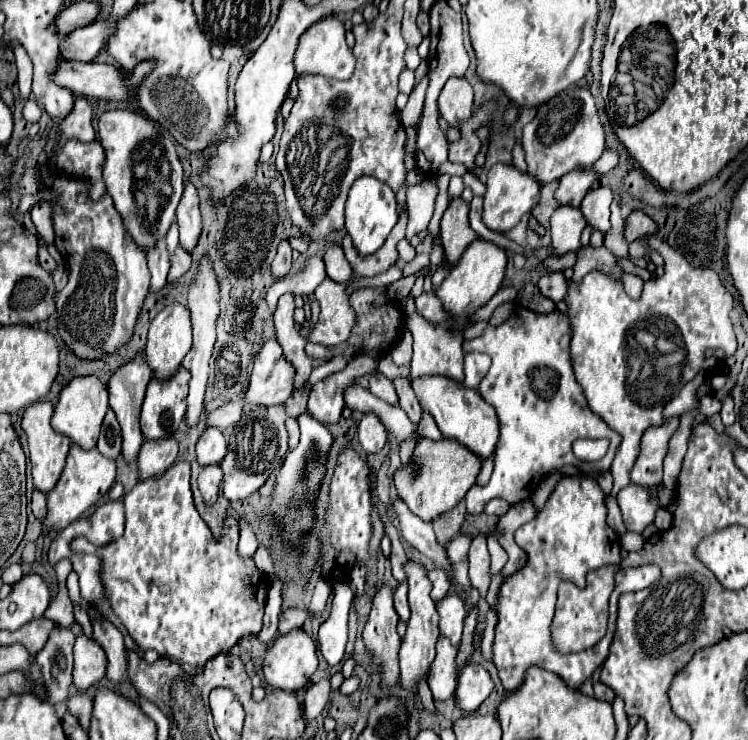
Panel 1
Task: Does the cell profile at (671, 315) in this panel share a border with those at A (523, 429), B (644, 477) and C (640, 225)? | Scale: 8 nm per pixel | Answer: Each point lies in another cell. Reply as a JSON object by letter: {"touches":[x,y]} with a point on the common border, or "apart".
{"A":{"touches":[584,396]},"B":{"touches":[638,450]},"C":{"touches":[647,236]}}

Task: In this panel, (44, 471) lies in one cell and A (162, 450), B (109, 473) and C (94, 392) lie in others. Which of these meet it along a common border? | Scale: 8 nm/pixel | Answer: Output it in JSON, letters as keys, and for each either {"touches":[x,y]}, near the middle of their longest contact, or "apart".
{"A":"apart","B":{"touches":[62,470]},"C":{"touches":[55,430]}}

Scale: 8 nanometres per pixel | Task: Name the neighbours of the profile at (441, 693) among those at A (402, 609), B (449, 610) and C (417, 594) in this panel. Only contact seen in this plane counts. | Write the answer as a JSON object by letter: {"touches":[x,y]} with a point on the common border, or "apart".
{"A":"apart","B":{"touches":[449,640]},"C":{"touches":[434,654]}}

